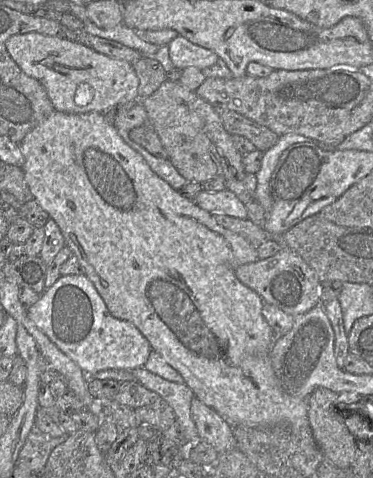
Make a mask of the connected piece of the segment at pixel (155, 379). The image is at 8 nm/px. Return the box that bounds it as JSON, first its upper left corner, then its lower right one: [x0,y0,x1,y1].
[131,367,199,448]

